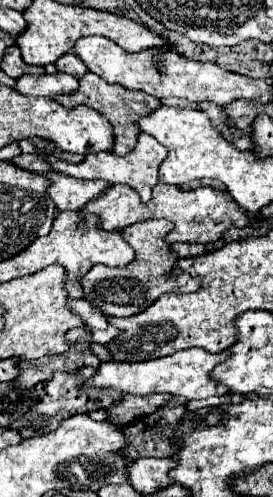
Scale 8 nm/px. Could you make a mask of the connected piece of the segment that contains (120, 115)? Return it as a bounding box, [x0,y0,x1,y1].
[54,72,160,154]

